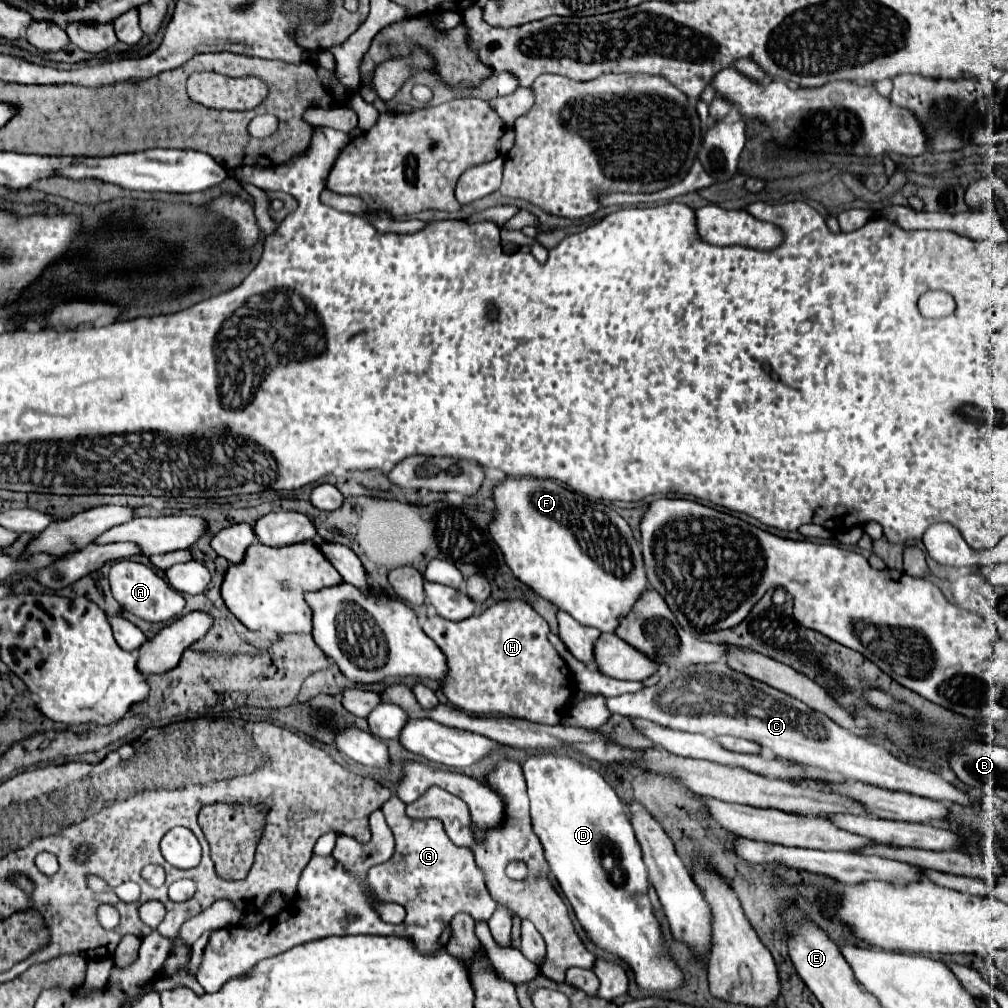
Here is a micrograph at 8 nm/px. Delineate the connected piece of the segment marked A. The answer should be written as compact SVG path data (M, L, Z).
M117 561L109 571L109 581L111 581L113 597L119 601L119 605L145 621L151 621L151 623L169 621L169 619L181 615L181 611L185 607L183 595L177 589L169 587L169 583L165 579L161 579L153 569L149 569L141 563Z

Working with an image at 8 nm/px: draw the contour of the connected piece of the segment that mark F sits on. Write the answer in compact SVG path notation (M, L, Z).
M505 479L499 487L495 487L493 499L499 513L491 523L491 535L503 551L505 561L509 561L515 577L555 607L567 611L581 625L595 627L603 633L613 633L647 589L641 547L637 545L629 523L601 501L569 491L557 481L547 479Z

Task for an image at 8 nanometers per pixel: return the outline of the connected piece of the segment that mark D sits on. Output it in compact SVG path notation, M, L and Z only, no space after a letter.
M551 753L529 757L523 763L523 773L531 799L533 831L541 839L549 869L559 881L567 901L575 911L575 917L579 919L591 943L625 961L635 975L635 983L645 991L667 993L683 987L685 973L665 945L661 925L653 913L653 905L647 895L649 877L641 857L641 845L637 843L633 825L617 793L595 769L581 765L571 757L557 757Z

